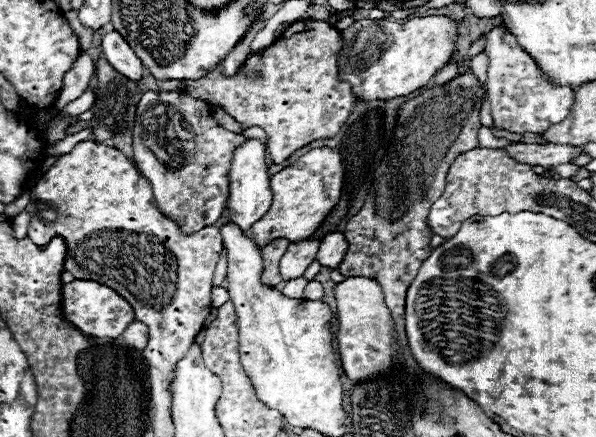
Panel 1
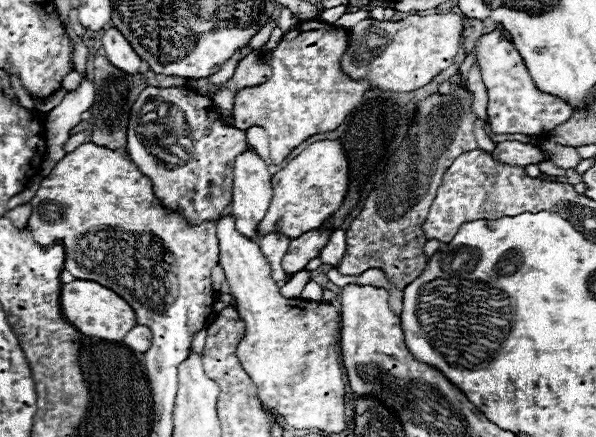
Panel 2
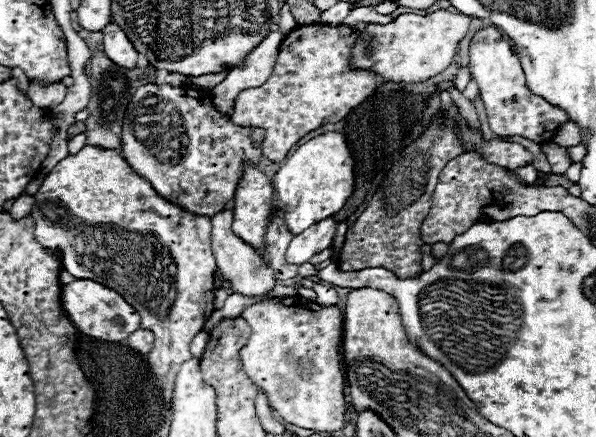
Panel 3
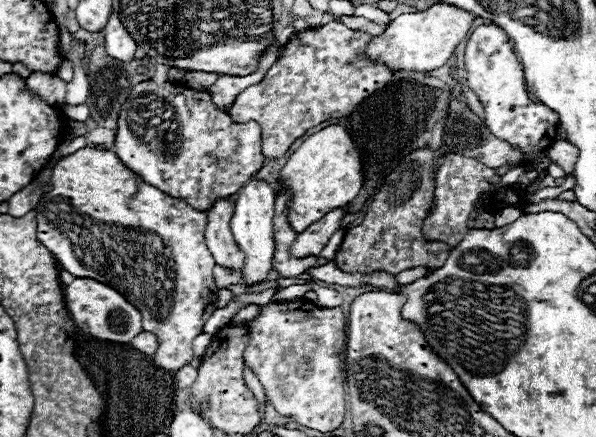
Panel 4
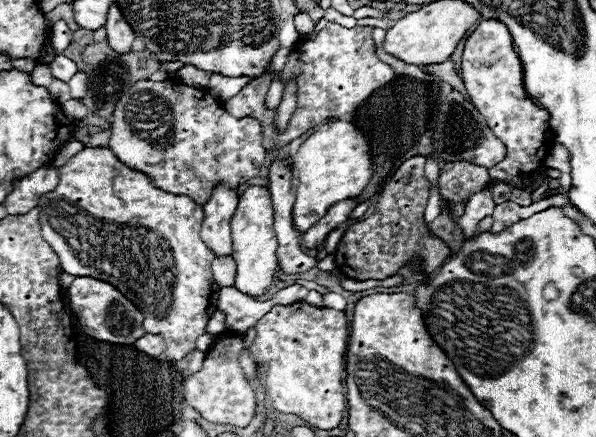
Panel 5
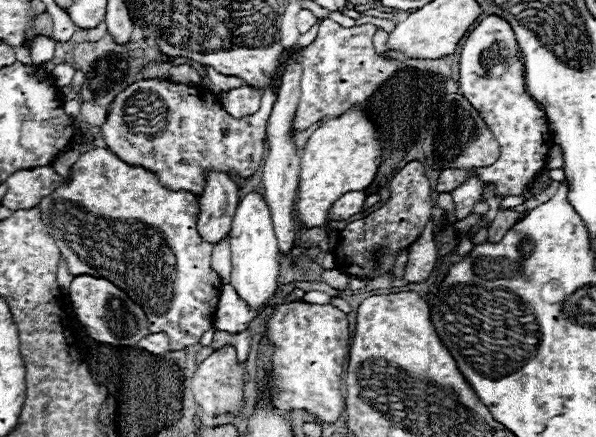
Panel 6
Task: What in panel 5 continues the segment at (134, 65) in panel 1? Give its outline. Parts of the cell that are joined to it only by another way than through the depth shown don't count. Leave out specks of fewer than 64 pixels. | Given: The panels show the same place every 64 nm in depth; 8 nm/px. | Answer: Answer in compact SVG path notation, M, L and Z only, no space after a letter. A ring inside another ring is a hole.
M110 6L108 10L108 20L106 20L106 38L108 38L108 44L114 52L120 52L120 54L126 54L132 50L132 42L134 42L134 32L132 28L128 26L128 22L124 20L122 12L114 6Z

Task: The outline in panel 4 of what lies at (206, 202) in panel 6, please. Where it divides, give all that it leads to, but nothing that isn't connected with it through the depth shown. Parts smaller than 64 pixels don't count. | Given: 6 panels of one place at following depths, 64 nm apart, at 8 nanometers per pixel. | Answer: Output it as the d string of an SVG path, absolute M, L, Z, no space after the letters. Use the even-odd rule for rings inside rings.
M218 200L212 210L208 210L208 228L206 228L206 244L216 260L216 264L224 268L232 268L242 272L244 268L244 252L240 252L232 230L230 218L234 212L234 200Z

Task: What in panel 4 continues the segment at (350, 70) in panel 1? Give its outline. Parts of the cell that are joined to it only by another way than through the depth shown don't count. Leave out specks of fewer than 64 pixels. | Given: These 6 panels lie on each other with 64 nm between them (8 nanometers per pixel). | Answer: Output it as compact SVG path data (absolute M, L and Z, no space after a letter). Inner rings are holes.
M434 4L432 8L424 12L410 12L400 14L396 20L392 20L386 30L380 36L372 36L366 44L364 56L370 62L378 62L388 66L394 74L398 70L404 72L432 72L436 68L442 68L454 54L460 40L466 38L468 30L472 28L476 16L472 16L466 10L460 10L452 4Z

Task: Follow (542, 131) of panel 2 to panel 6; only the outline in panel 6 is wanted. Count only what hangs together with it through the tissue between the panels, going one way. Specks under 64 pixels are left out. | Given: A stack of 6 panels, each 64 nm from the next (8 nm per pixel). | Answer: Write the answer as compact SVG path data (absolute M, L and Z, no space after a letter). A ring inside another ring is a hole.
M486 16L466 38L460 58L460 92L480 112L486 126L500 144L500 158L486 168L476 168L478 178L470 178L466 184L452 192L458 216L466 216L474 202L484 198L486 186L496 186L496 194L512 196L522 194L526 200L530 194L530 182L540 170L546 168L546 156L554 146L546 114L538 102L526 92L524 64L520 60L516 36L506 20L500 16Z

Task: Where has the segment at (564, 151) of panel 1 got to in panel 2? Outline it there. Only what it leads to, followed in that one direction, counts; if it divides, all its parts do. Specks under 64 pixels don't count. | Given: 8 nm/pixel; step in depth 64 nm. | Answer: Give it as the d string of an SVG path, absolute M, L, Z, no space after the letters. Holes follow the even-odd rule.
M516 140L500 142L492 150L492 154L500 162L506 162L506 164L512 164L512 166L528 166L528 164L538 164L542 160L550 160L550 156L542 148L536 148L532 144L522 144L522 142L516 142Z

